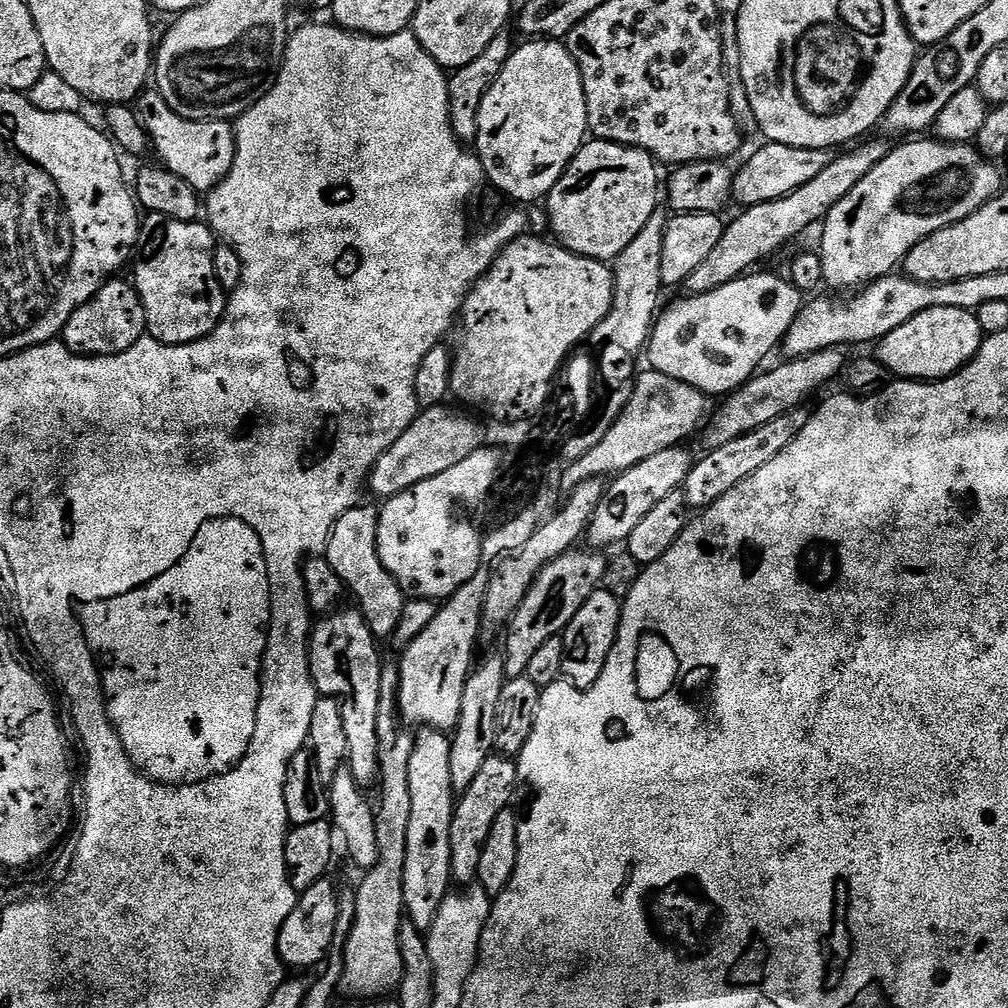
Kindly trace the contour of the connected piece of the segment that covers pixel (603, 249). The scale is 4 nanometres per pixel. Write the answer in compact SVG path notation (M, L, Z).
M589 139L582 147L577 150L576 157L570 161L568 168L562 174L562 178L558 178L558 182L554 186L554 190L550 190L550 194L546 198L546 211L548 213L548 222L550 232L563 247L568 248L571 252L576 252L579 256L588 256L591 260L602 260L605 262L615 261L618 254L622 254L622 250L626 250L626 246L630 246L630 242L634 242L634 238L638 238L638 230L642 230L642 226L646 226L646 222L650 222L650 214L658 211L659 202L662 200L662 176L656 173L658 169L657 161L649 152L644 152L640 148L631 148L625 144L615 144L609 140Z

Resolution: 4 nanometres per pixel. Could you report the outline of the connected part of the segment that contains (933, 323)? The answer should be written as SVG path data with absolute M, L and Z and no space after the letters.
M935 308L926 310L906 326L898 326L879 341L878 359L893 377L917 382L944 380L969 364L982 343L982 333L975 311L967 312L957 308Z

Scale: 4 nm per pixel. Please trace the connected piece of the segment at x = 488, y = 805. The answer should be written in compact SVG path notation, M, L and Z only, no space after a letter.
M493 754L482 762L481 772L474 777L474 782L456 801L456 813L450 826L450 854L452 855L452 879L457 885L468 886L475 881L478 861L482 859L482 846L490 838L490 829L494 818L502 814L513 803L512 795L518 792L516 778L516 760Z

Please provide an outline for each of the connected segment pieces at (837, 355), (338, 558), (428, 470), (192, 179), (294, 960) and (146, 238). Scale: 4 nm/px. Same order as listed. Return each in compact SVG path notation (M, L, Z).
M827 348L809 356L789 359L784 362L788 364L778 365L773 372L764 370L753 376L731 393L717 412L715 409L711 413L710 423L702 432L708 439L707 447L726 446L726 442L734 442L734 438L742 438L742 434L750 434L750 430L758 430L758 426L766 426L766 422L774 422L774 418L801 407L811 392L826 387L839 372L841 375L845 371L846 359L842 353L840 348Z
M359 504L339 516L332 527L324 551L325 559L330 562L334 572L345 582L347 591L354 594L358 610L363 614L368 629L378 640L393 637L402 610L406 603L406 593L398 586L397 580L382 566L377 550L377 530L380 521L379 509L374 506Z
M449 406L426 408L417 415L414 423L378 458L372 467L370 477L370 492L379 498L397 496L414 486L418 482L426 482L426 478L434 478L434 474L443 474L458 462L470 458L479 448L485 447L484 432L480 424L467 411L455 412Z
M155 90L141 92L134 101L134 111L152 139L155 155L160 155L159 163L190 182L196 192L211 192L230 174L236 157L236 129L229 121L182 118L182 114L174 114L166 106L166 98Z
M332 878L319 880L305 892L299 893L294 910L290 910L290 918L286 918L278 938L281 964L289 969L312 968L315 964L323 965L329 959L338 940L336 927L341 899L342 893L336 889Z
M148 214L140 226L140 242L134 253L136 280L134 287L146 310L147 335L163 344L189 344L210 335L224 318L226 293L214 274L214 250L218 243L211 227L200 220L178 222L162 214Z

